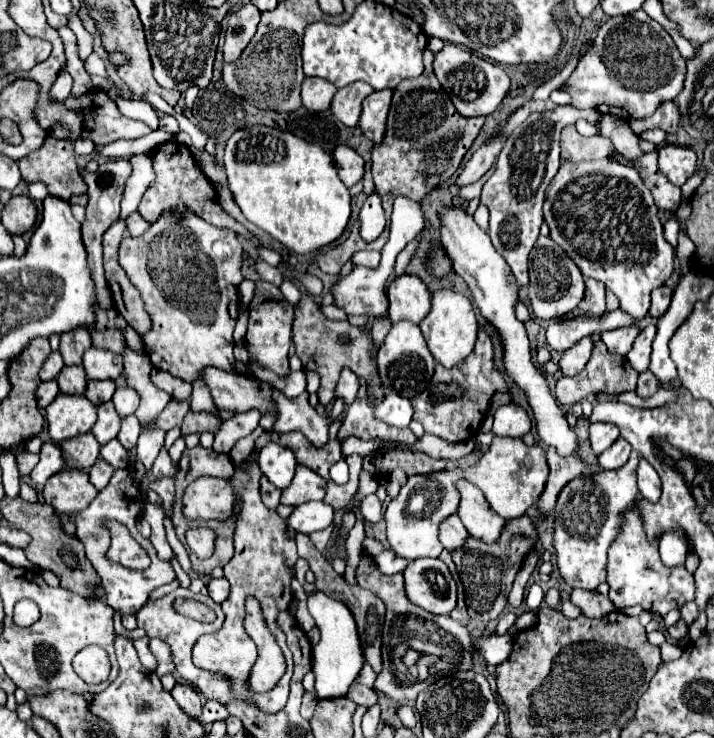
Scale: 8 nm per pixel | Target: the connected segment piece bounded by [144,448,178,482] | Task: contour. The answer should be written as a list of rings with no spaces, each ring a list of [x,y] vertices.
[[[162,448],[149,472],[145,473],[145,478],[149,481],[155,481],[162,477],[174,477],[178,471],[178,466],[172,462],[167,450]]]

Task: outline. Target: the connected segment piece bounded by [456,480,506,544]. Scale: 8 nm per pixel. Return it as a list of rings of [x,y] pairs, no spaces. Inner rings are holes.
[[[458,480],[456,490],[460,492],[458,516],[466,526],[468,534],[484,540],[486,544],[494,542],[496,536],[500,536],[500,530],[506,520],[502,516],[496,516],[496,512],[488,508],[484,494],[476,486],[472,486],[468,480]]]

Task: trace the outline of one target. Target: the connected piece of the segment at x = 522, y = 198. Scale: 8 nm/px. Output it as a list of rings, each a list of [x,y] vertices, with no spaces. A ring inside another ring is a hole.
[[[556,106],[550,112],[532,114],[522,122],[506,140],[496,160],[496,170],[482,188],[482,204],[490,210],[490,238],[494,248],[508,262],[514,278],[520,286],[528,284],[528,252],[538,238],[542,224],[544,190],[556,174],[560,160],[560,130],[566,124],[586,119],[598,128],[599,112],[594,109],[578,109],[574,106]]]

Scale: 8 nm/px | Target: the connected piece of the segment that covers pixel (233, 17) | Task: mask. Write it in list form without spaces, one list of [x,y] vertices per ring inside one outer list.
[[[250,2],[228,16],[228,30],[224,42],[224,62],[234,62],[248,40],[254,36],[260,22],[260,10]]]

